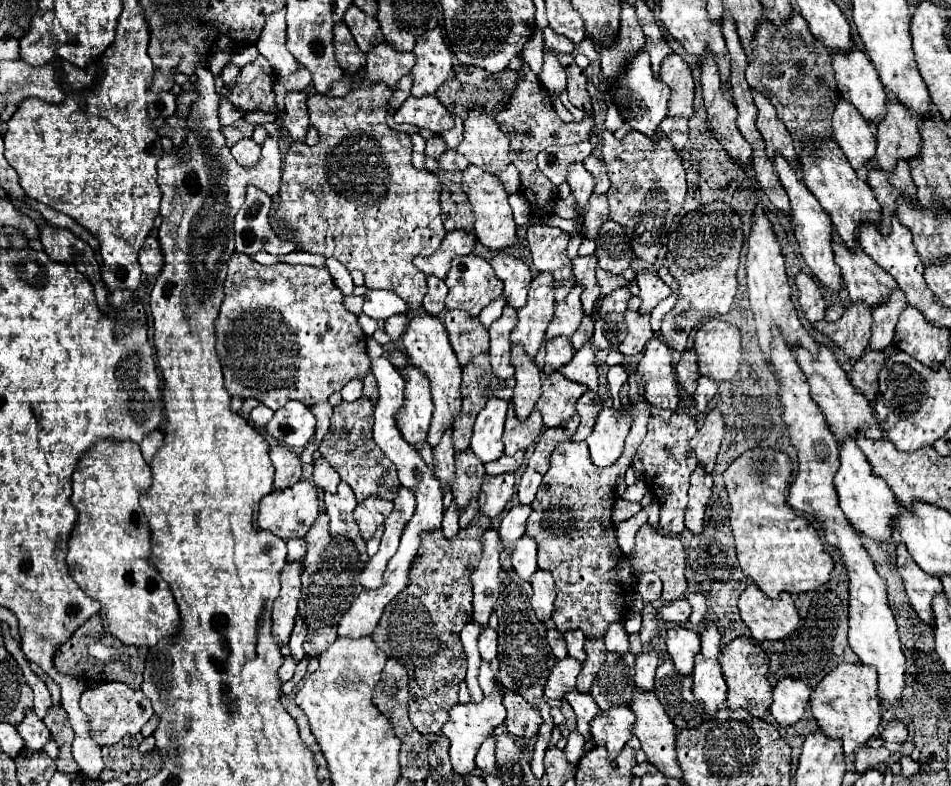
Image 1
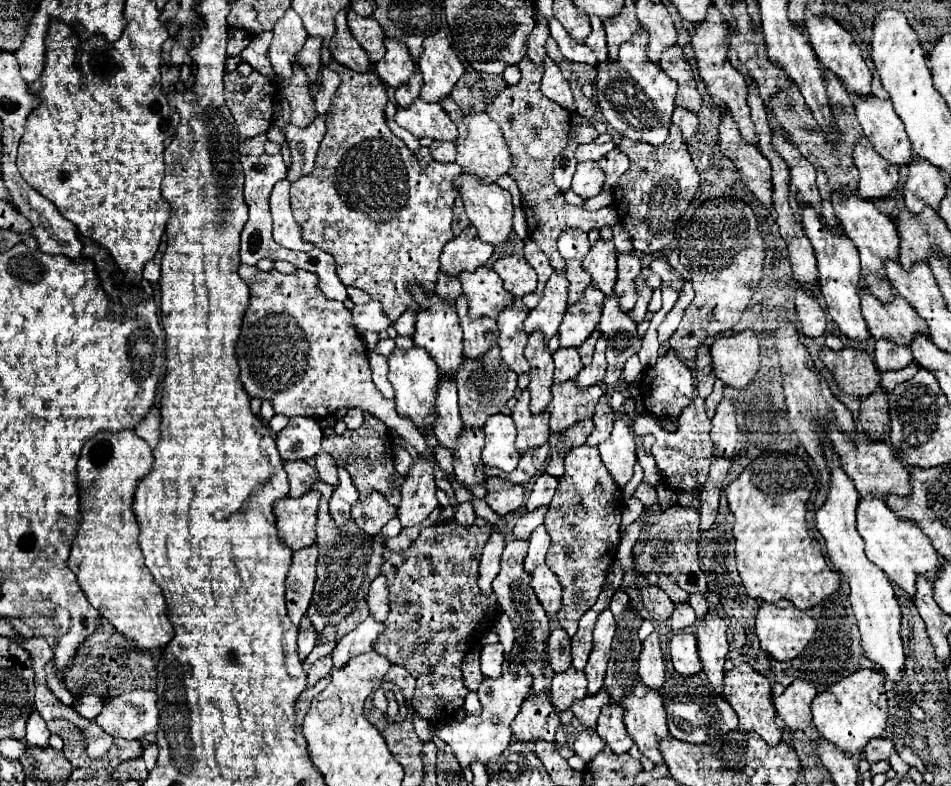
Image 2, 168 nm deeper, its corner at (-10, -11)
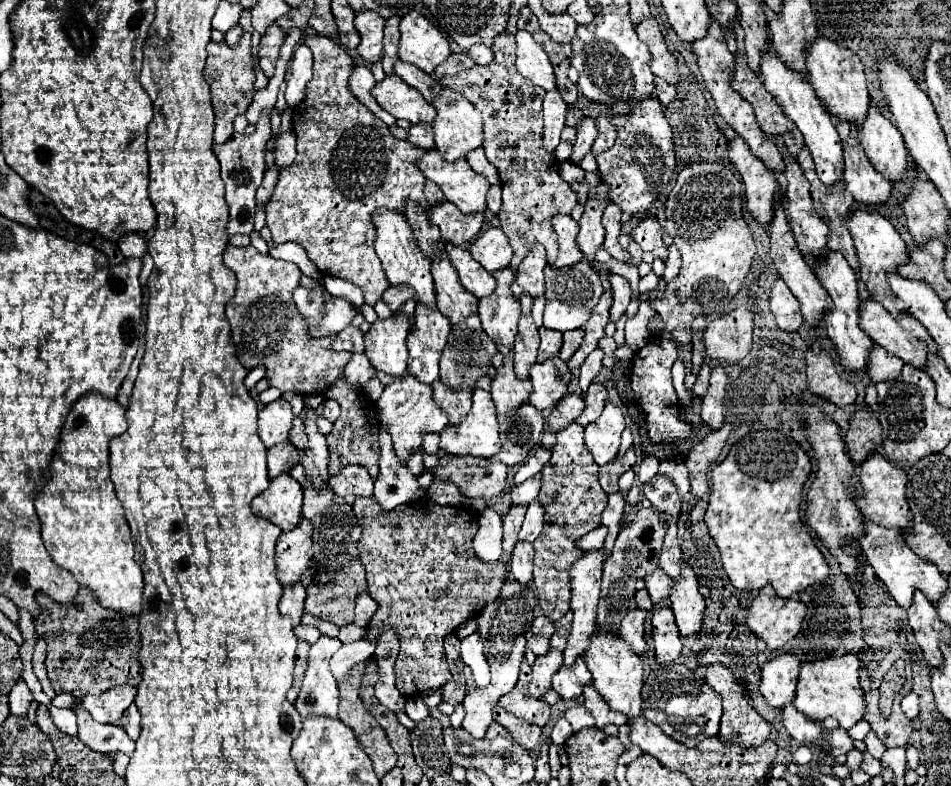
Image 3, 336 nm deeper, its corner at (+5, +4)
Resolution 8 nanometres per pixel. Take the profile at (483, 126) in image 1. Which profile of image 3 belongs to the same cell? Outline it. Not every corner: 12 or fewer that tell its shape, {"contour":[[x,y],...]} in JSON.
{"contour":[[453,89],[433,101],[435,149],[445,161],[483,145],[477,109]]}

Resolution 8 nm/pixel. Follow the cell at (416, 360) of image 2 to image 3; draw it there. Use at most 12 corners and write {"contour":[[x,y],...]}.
{"contour":[[375,321],[365,355],[377,371],[407,373],[409,321]]}

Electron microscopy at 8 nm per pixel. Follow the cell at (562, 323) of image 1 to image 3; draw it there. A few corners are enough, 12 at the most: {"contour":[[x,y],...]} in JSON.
{"contour":[[587,261],[547,265],[543,325],[583,327],[603,295]]}

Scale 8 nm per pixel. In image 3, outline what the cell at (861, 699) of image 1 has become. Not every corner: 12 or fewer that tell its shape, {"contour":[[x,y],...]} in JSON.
{"contour":[[857,655],[803,663],[793,705],[851,729],[865,713]]}

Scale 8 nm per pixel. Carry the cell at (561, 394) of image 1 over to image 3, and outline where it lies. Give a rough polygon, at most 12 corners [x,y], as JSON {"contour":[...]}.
{"contour":[[551,357],[531,367],[529,403],[553,409],[569,393],[565,361]]}

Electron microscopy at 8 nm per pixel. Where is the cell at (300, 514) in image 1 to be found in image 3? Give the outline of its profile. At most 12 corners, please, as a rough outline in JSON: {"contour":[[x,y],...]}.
{"contour":[[289,473],[253,499],[253,513],[291,531],[301,519],[301,485]]}

